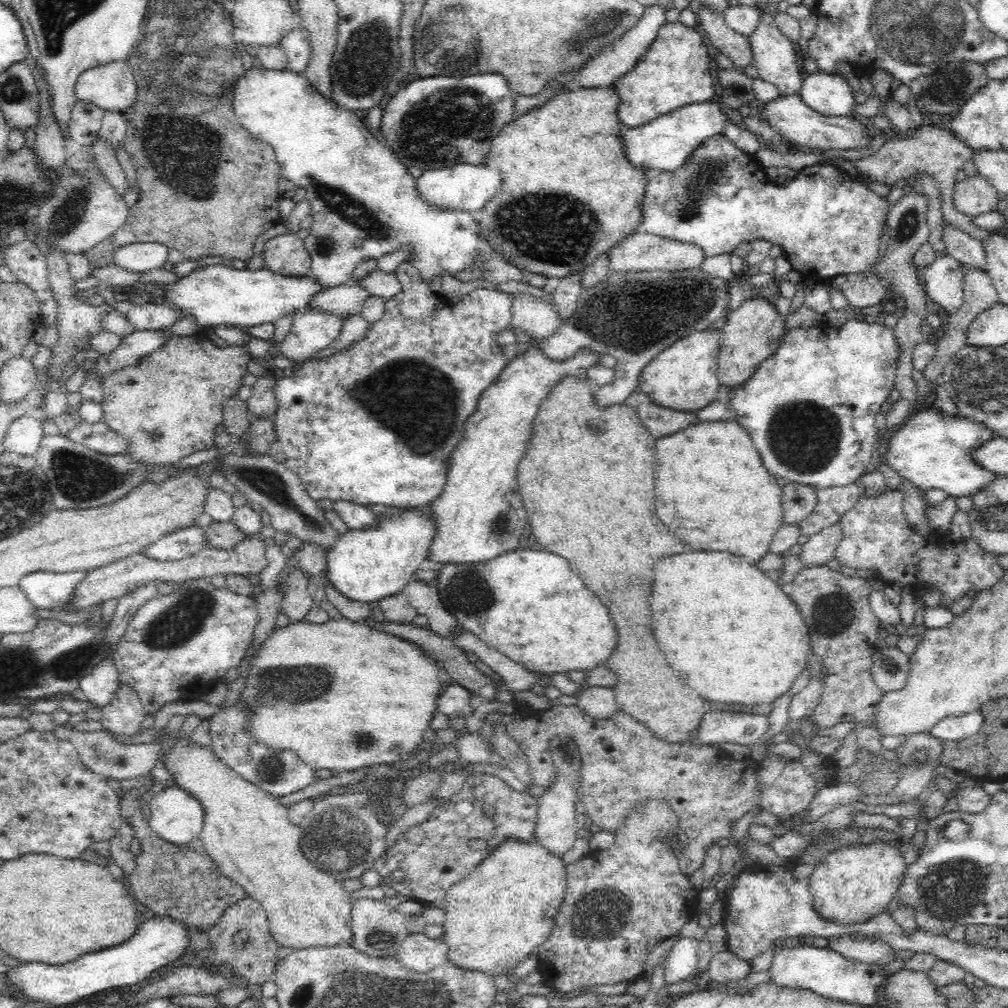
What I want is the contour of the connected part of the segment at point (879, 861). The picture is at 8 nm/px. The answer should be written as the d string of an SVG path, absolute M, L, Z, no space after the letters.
M889 844L841 847L814 866L809 879L809 893L818 916L842 926L862 924L887 911L906 871L904 856Z

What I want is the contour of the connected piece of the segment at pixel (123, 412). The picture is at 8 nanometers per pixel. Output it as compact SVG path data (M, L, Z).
M194 335L172 336L164 346L135 365L116 370L102 378L101 420L110 430L126 439L128 450L125 455L130 460L143 462L145 466L176 464L185 456L214 447L216 426L223 419L223 402L238 393L250 360L245 346L218 348L215 341L206 338L198 340L198 336Z

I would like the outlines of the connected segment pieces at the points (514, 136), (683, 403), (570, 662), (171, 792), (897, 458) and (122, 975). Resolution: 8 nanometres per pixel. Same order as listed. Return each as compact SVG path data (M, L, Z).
M574 88L566 92L560 92L552 100L548 100L544 106L539 106L538 110L530 110L528 114L520 116L516 122L508 123L493 138L492 146L490 146L490 154L488 154L488 162L486 166L494 166L500 170L502 176L502 186L498 188L498 192L494 194L494 198L486 204L486 208L480 212L480 220L478 220L478 233L480 238L490 244L489 249L493 252L500 253L502 257L506 257L508 262L516 265L525 273L541 274L547 278L564 278L572 273L582 273L584 268L592 264L602 253L607 253L613 246L616 246L627 236L638 230L642 222L642 200L647 184L647 180L651 174L646 170L632 166L626 158L624 144L622 144L623 136L620 136L620 128L622 126L618 119L618 94L612 89L579 89Z
M710 329L680 338L642 368L638 389L664 408L688 413L706 408L722 392L717 377L720 335L721 331Z
M524 550L466 566L440 564L440 574L434 584L446 610L464 629L533 673L553 675L569 670L594 670L605 665L618 642L608 608L602 606L600 598L594 596L576 574L572 574L568 562L552 552Z
M176 785L152 797L148 823L159 838L175 846L199 838L205 813L196 798Z
M936 408L913 412L912 415L884 440L888 442L887 452L882 455L886 458L885 463L892 467L902 478L910 481L910 484L922 488L924 492L927 490L938 489L946 491L948 496L972 496L976 492L980 492L984 486L990 484L992 480L996 480L997 474L994 474L984 467L980 467L974 459L972 452L989 442L995 435L984 425L979 425L968 417L960 417L947 415Z
M155 916L140 924L134 936L118 946L80 954L72 962L24 962L21 966L10 969L4 973L10 989L7 994L17 998L13 996L13 992L18 989L22 991L22 998L38 1000L50 1006L64 1006L104 990L138 984L146 980L154 970L179 959L182 961L182 954L190 948L190 932L178 920Z

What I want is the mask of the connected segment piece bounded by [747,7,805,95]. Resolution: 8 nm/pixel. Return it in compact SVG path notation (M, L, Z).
M762 7L761 9L756 30L747 37L753 54L751 65L757 68L759 77L764 82L777 86L780 95L799 95L805 73L801 71L796 62L794 43L778 29L771 10Z

